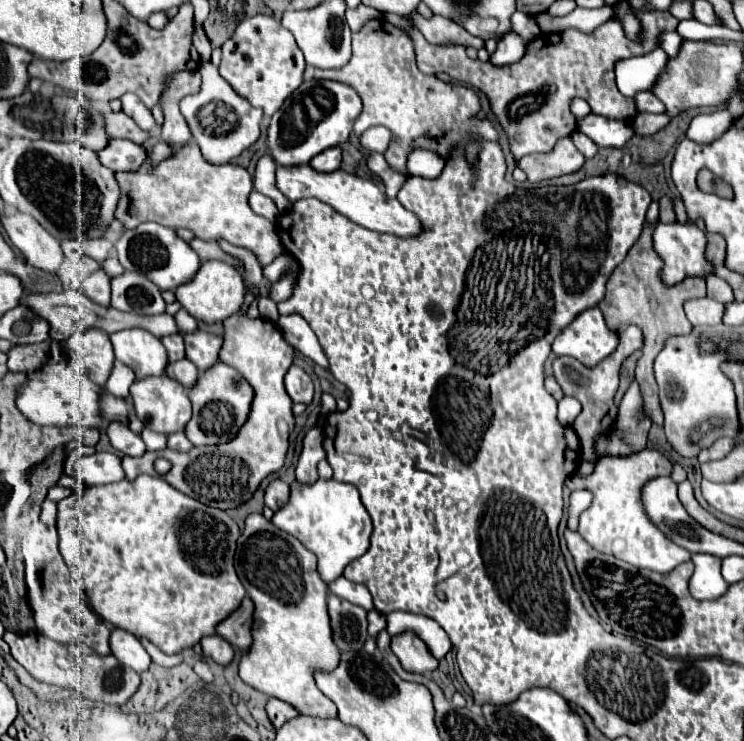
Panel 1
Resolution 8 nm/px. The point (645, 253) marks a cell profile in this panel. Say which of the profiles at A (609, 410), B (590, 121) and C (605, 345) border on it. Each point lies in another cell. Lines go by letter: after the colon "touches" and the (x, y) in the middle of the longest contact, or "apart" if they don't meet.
A: touches (643, 335)
B: apart
C: touches (605, 320)

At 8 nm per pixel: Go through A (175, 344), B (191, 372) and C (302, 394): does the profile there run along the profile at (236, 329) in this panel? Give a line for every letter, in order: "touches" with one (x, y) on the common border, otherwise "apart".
A: apart
B: apart
C: touches (285, 386)

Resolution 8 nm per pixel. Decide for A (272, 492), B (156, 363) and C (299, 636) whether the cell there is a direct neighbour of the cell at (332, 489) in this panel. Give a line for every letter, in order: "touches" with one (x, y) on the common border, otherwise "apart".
A: touches (287, 500)
B: apart
C: touches (304, 546)

